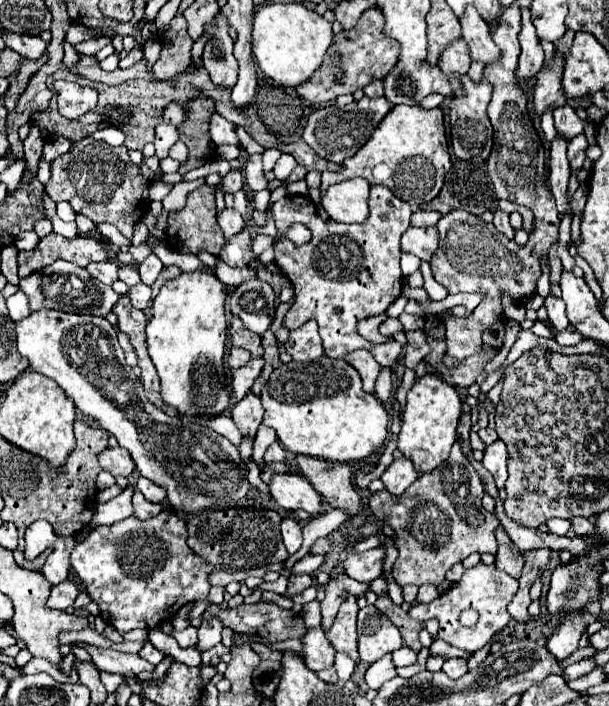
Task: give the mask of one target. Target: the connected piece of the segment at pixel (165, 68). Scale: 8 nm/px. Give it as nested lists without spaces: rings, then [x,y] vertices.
[[[180,31],[174,45],[164,47],[160,53],[160,59],[154,63],[154,77],[170,79],[170,77],[186,71],[186,67],[192,61],[192,55],[190,55],[192,45],[194,45],[194,39],[186,31]]]

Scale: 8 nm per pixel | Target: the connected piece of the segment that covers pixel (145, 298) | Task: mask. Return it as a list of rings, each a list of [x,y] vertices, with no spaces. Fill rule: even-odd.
[[[138,283],[138,285],[130,287],[128,295],[130,295],[130,301],[132,301],[132,305],[134,305],[136,309],[146,309],[148,301],[152,299],[150,287],[148,287],[148,285],[144,285],[144,283]]]

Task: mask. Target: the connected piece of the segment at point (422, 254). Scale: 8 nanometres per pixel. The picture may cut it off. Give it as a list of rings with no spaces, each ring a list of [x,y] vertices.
[[[408,227],[400,239],[400,249],[404,253],[412,253],[424,261],[430,261],[438,249],[436,227]]]

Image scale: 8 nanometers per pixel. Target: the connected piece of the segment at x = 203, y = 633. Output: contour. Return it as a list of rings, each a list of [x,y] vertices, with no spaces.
[[[208,619],[200,625],[198,629],[198,643],[196,643],[196,649],[200,653],[212,649],[214,645],[218,645],[222,641],[222,623],[218,619]]]

